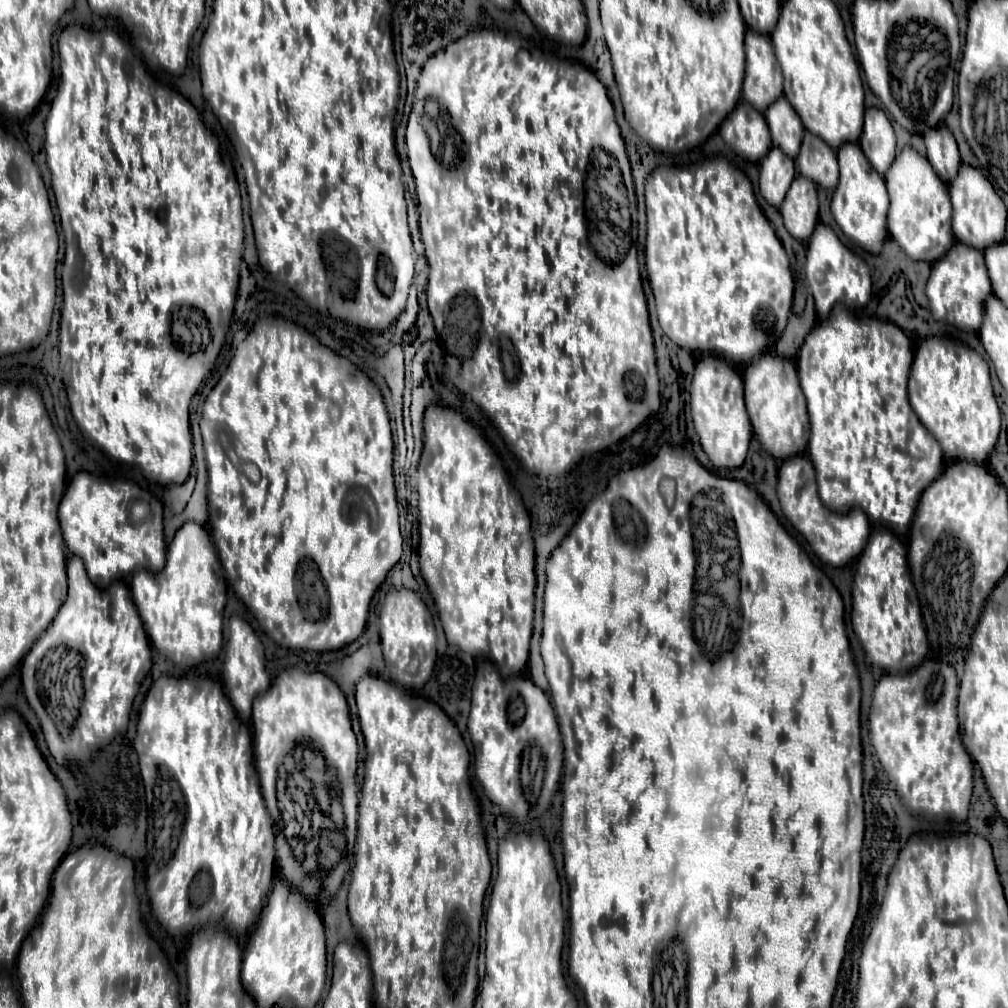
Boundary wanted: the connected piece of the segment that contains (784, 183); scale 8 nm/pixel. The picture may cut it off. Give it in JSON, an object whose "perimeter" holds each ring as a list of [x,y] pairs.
{"perimeter":[[[771,147],[765,159],[761,159],[761,179],[759,193],[767,199],[769,205],[779,207],[795,179],[795,161],[787,155],[781,155],[777,147]]]}

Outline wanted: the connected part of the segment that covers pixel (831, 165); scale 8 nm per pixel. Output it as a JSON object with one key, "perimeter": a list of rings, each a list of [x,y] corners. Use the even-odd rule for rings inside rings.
{"perimeter":[[[805,131],[801,151],[797,155],[797,167],[803,177],[813,179],[825,189],[835,189],[837,185],[837,155],[811,131]]]}

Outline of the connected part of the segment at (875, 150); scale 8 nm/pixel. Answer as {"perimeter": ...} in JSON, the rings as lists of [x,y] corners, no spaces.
{"perimeter":[[[871,107],[865,111],[865,127],[859,139],[859,147],[863,149],[869,163],[883,175],[895,159],[895,133],[887,119],[887,115]]]}

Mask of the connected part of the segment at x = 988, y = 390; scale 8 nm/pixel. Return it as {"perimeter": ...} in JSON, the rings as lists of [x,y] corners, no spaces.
{"perimeter":[[[925,337],[919,341],[915,351],[915,361],[909,377],[909,401],[921,423],[927,431],[939,441],[947,459],[963,459],[983,463],[991,449],[997,443],[997,435],[1001,429],[1001,413],[993,395],[991,375],[987,361],[973,351],[969,345],[945,337]]]}

